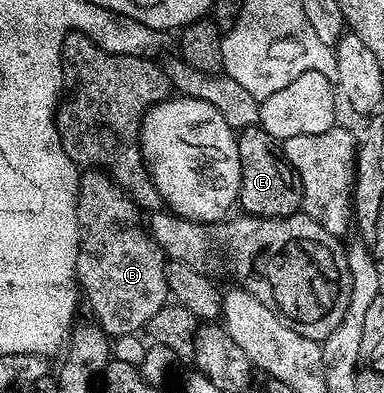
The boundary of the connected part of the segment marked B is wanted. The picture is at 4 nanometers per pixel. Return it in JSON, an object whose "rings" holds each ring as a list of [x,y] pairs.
{"rings":[[[86,170],[81,173],[78,182],[78,271],[76,273],[77,283],[80,285],[81,291],[84,293],[84,300],[90,303],[90,308],[94,311],[93,319],[96,321],[99,328],[106,333],[107,337],[115,338],[114,336],[130,336],[133,332],[142,332],[147,327],[149,320],[154,314],[168,303],[170,296],[170,287],[166,281],[166,266],[168,257],[162,252],[162,248],[156,243],[154,237],[149,231],[137,228],[138,215],[140,209],[133,200],[127,196],[125,190],[119,186],[115,180],[111,180],[105,172],[101,170]]]}

